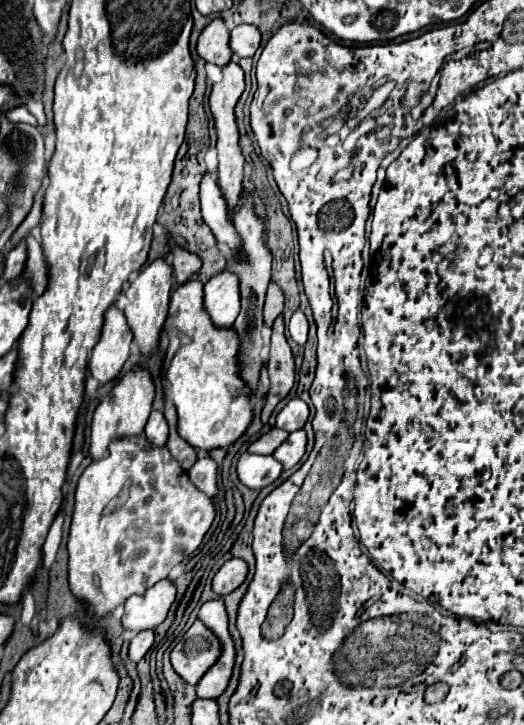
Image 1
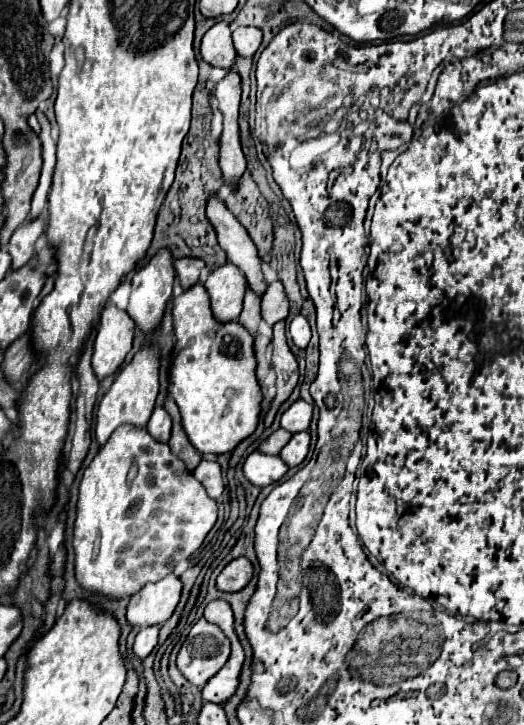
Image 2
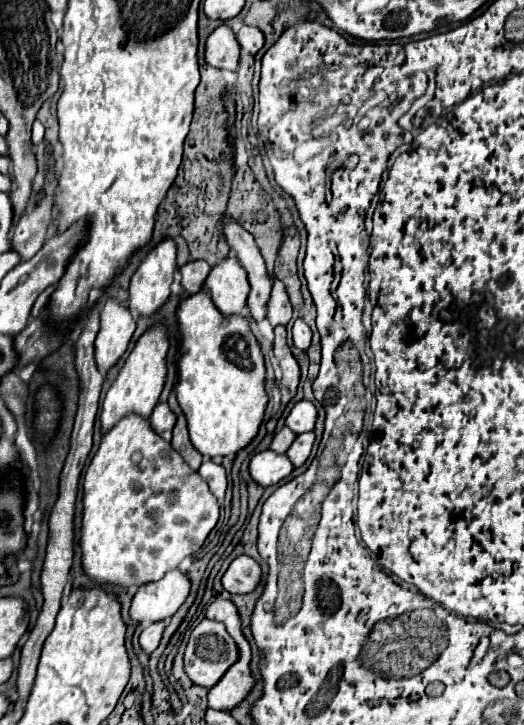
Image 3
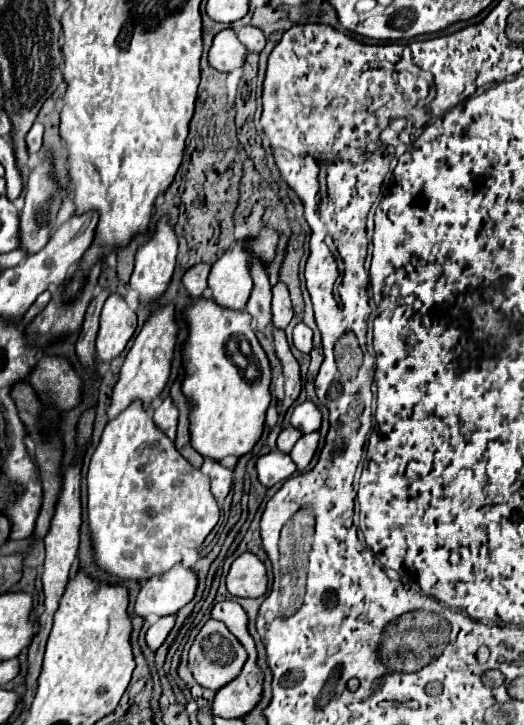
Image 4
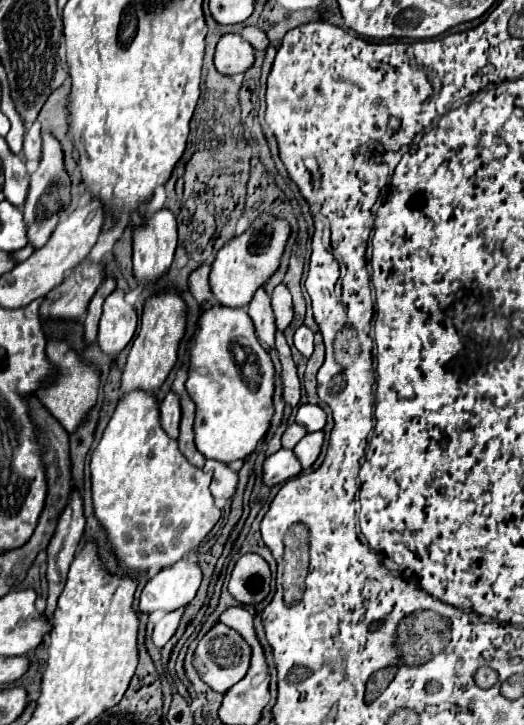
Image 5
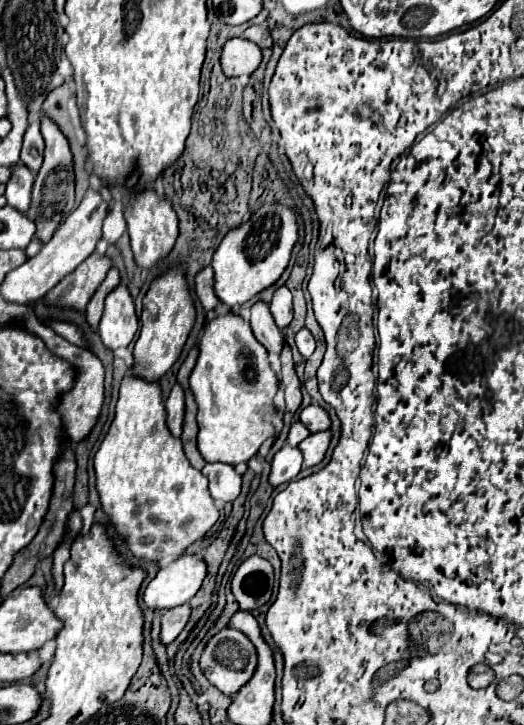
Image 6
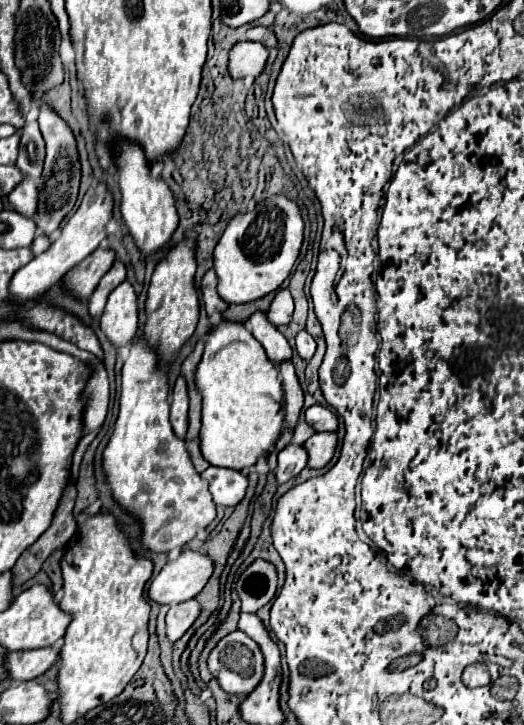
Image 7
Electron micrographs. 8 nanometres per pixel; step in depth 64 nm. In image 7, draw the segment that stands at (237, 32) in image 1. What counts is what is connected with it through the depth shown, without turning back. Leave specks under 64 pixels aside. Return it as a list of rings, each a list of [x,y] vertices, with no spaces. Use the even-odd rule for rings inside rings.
[[[264,26],[248,28],[248,30],[246,30],[246,40],[260,42],[260,44],[264,44],[266,48],[274,48],[274,46],[276,46],[276,38],[274,38],[272,28],[264,28]]]

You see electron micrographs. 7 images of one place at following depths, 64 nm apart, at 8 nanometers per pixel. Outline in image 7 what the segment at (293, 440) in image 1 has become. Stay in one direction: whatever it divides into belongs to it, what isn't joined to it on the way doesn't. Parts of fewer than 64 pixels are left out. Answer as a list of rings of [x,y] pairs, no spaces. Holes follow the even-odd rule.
[[[318,432],[304,442],[308,452],[308,466],[322,468],[330,462],[336,448],[336,432]]]

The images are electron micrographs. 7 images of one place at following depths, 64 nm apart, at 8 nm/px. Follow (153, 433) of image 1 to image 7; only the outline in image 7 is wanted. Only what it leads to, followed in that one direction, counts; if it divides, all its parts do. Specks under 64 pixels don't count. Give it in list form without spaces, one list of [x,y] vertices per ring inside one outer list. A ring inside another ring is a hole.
[[[180,376],[172,390],[172,404],[170,404],[170,424],[178,438],[184,438],[188,428],[188,394],[186,394],[186,382]]]

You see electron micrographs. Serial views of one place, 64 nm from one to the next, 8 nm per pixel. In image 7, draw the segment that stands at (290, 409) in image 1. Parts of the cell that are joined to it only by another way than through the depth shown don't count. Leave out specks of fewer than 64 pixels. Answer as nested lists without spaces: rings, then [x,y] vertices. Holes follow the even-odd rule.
[[[320,404],[310,406],[310,408],[304,412],[304,418],[306,418],[306,422],[308,422],[316,432],[324,432],[324,430],[334,432],[334,430],[338,428],[338,420],[336,420],[336,416],[332,414],[332,410],[326,408],[326,406],[320,406]]]

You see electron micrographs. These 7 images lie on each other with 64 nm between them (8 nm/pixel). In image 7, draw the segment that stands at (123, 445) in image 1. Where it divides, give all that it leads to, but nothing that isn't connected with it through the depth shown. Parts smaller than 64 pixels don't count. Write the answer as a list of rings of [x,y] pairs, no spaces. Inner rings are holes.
[[[138,338],[130,346],[130,356],[122,366],[120,412],[102,452],[102,472],[112,500],[124,514],[138,520],[142,548],[150,552],[184,548],[198,530],[216,518],[208,482],[194,470],[184,440],[174,436],[168,412],[166,372],[156,370],[156,354],[148,352],[142,338]]]

